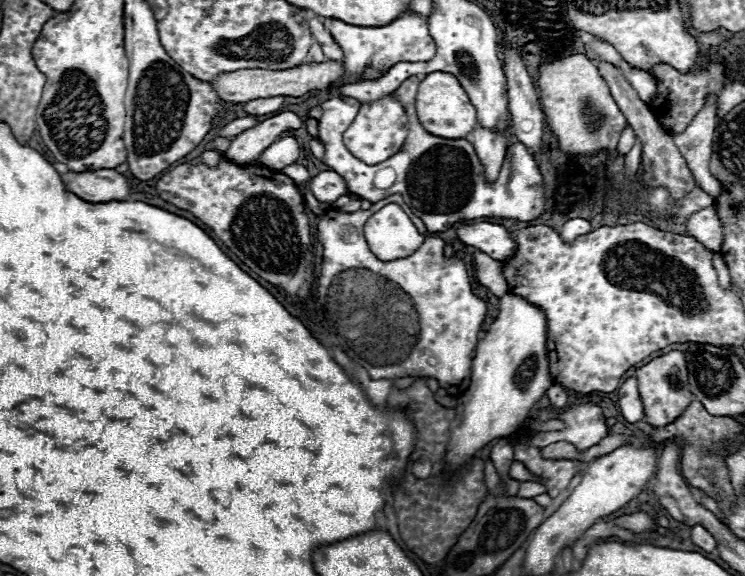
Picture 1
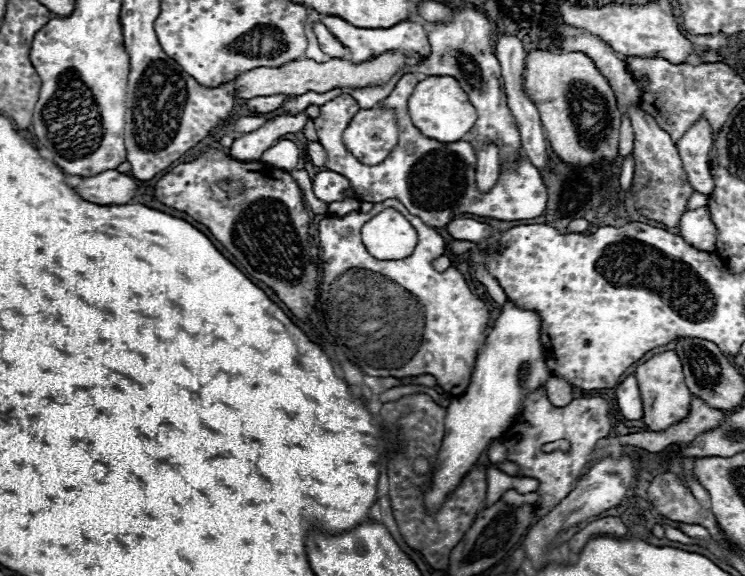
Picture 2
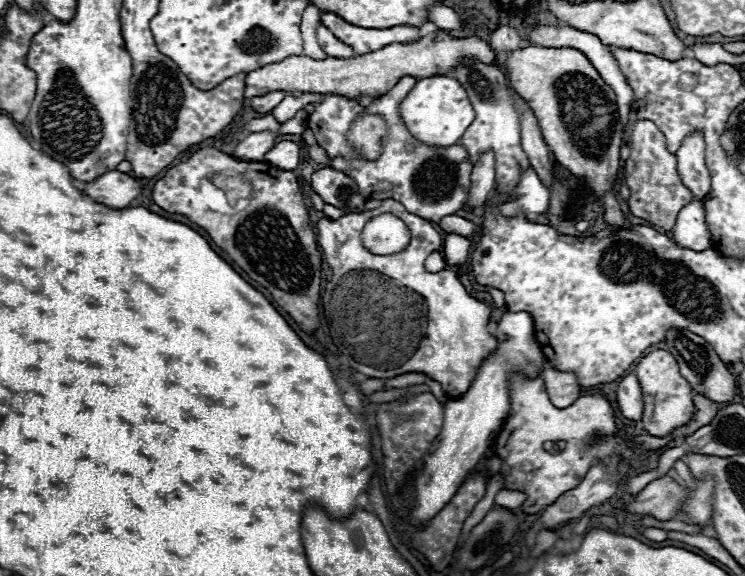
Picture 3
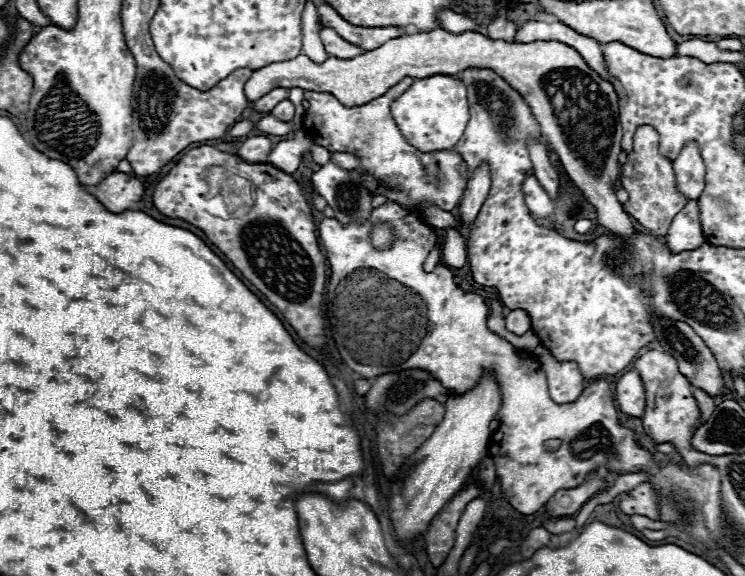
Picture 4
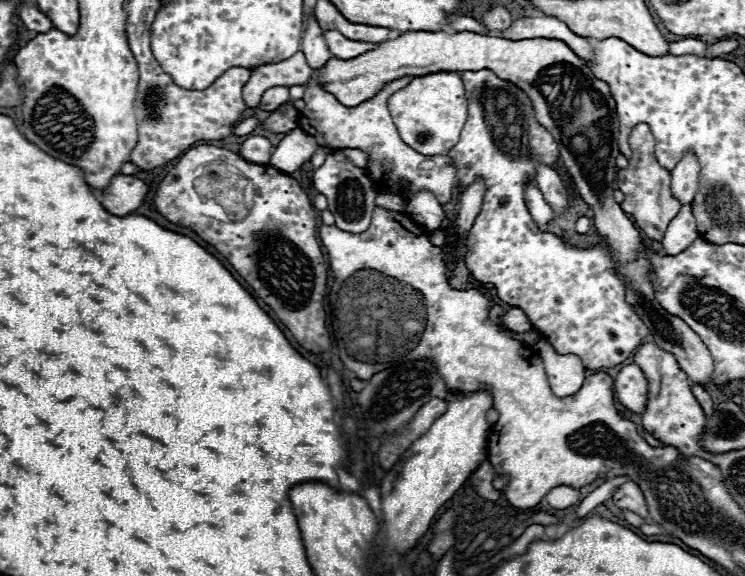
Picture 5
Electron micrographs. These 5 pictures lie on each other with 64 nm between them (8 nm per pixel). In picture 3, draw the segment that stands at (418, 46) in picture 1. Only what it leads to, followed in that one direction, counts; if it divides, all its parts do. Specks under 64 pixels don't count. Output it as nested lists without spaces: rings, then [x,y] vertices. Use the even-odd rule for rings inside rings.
[[[322,12],[322,24],[330,28],[342,42],[354,48],[356,54],[368,54],[376,48],[382,48],[392,42],[410,42],[414,38],[420,38],[418,28],[412,26],[392,26],[392,28],[362,28],[352,26],[340,16],[332,12]]]

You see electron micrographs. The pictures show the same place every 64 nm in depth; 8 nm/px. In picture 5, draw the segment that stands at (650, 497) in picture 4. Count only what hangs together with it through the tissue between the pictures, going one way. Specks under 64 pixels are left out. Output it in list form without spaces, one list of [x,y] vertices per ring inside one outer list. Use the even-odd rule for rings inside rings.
[[[634,482],[622,484],[622,486],[614,492],[612,500],[614,500],[614,504],[616,504],[618,508],[632,510],[632,512],[636,512],[636,514],[642,516],[642,518],[648,518],[648,508],[646,508],[644,496],[642,496],[640,488],[638,488]]]

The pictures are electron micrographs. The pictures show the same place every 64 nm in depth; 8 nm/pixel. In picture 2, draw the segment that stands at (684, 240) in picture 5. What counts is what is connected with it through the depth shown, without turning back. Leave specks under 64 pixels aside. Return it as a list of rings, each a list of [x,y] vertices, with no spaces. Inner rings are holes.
[[[708,208],[686,210],[680,218],[680,236],[698,250],[714,252],[716,228],[710,220]]]

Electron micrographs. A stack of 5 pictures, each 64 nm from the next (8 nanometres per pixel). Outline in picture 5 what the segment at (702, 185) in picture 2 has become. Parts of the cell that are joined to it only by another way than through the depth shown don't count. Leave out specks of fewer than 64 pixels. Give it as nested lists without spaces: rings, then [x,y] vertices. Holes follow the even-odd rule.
[[[684,154],[684,158],[670,172],[672,174],[670,190],[676,196],[676,200],[680,200],[680,204],[692,202],[698,190],[698,172],[700,172],[700,166],[696,162],[696,156],[692,154]]]

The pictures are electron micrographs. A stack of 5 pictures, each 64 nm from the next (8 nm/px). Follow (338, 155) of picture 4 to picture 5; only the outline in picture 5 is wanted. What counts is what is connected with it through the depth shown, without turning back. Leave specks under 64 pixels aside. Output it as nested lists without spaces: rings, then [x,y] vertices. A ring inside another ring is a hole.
[[[346,148],[341,151],[342,154],[346,154],[346,158],[350,160],[355,166],[365,168],[368,163],[368,154],[362,152],[362,150],[356,150],[356,148]]]

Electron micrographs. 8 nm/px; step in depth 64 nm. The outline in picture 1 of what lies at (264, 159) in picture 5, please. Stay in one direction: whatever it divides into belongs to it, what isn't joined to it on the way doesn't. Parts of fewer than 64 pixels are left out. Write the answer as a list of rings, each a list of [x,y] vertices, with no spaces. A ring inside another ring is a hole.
[[[282,112],[274,118],[260,122],[258,126],[238,134],[232,140],[232,144],[224,156],[236,164],[254,162],[260,158],[260,152],[264,152],[264,148],[268,148],[268,144],[274,144],[280,138],[282,132],[298,130],[300,126],[302,126],[300,116],[296,116],[292,112]]]

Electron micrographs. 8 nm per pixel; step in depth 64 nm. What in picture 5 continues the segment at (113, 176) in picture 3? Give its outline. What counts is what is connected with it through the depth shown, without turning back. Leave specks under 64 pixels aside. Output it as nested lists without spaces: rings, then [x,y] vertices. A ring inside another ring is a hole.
[[[118,174],[112,178],[110,186],[100,194],[104,208],[114,216],[128,216],[142,204],[148,186],[136,176]]]

